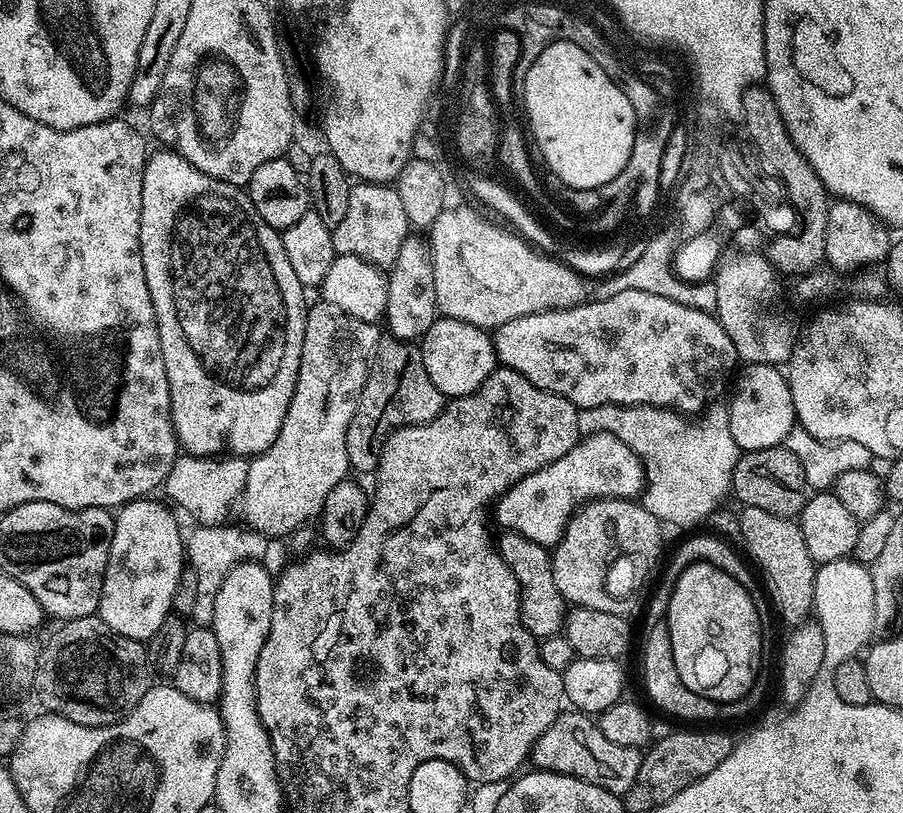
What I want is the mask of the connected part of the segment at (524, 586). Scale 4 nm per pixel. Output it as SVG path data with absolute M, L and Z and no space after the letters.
M505 531L503 535L504 537L501 540L499 537L498 540L498 551L506 566L510 566L520 587L520 617L524 628L537 638L557 635L564 626L566 601L562 598L558 586L554 586L549 549L545 545L535 544L518 532Z

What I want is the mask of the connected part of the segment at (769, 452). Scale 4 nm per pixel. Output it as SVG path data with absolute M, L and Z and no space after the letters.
M779 446L745 451L737 459L732 471L731 495L737 496L745 508L757 508L766 510L769 514L796 518L806 506L810 489L802 470L802 462L798 462L798 458L786 446Z

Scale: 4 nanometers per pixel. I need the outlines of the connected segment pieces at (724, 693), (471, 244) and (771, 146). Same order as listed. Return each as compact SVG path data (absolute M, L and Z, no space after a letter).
M706 560L692 563L683 570L670 597L666 635L670 638L678 678L690 690L700 692L717 702L742 699L751 689L757 672L762 668L760 651L763 650L764 644L760 641L760 629L762 623L750 593L726 574L726 570L710 565Z
M445 207L432 223L430 235L434 298L440 316L449 316L485 330L495 330L514 318L549 312L552 308L569 308L585 299L585 281L579 273L573 272L559 259L537 250L515 231L484 221L477 209Z
M751 86L742 94L742 125L748 131L764 168L776 180L784 183L782 192L792 204L799 220L799 228L795 233L797 240L804 240L808 236L808 229L812 224L820 224L820 248L826 250L826 222L828 221L828 206L830 193L810 164L807 157L800 152L791 134L784 124L784 118L780 113L772 91L767 86Z

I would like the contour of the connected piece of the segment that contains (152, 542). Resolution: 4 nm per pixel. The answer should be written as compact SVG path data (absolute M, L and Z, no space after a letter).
M156 498L132 500L115 513L114 538L110 542L110 554L98 609L100 620L106 622L106 626L110 626L112 632L141 642L147 642L154 630L158 630L158 626L162 626L162 622L168 619L172 612L172 599L176 587L186 567L186 540L182 532L180 536L177 513L167 503L159 504L152 499Z

